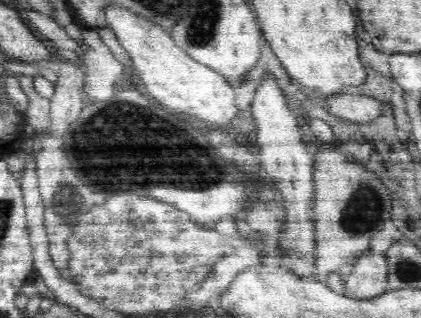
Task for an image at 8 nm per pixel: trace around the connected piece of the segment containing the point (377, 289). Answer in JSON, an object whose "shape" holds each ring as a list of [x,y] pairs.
{"shape":[[[365,250],[344,276],[344,295],[354,299],[377,298],[388,286],[388,260],[384,252]]]}

